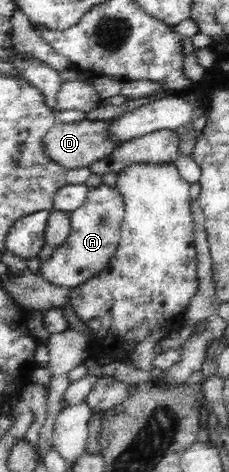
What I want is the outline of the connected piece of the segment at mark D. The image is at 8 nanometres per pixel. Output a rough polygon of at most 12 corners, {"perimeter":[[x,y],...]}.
{"perimeter":[[107,120],[56,123],[43,152],[64,169],[88,167],[117,146]]}

